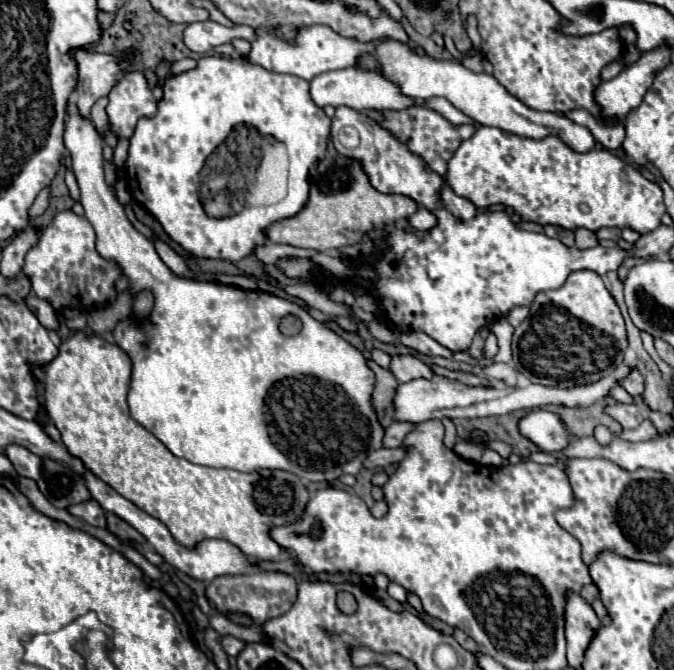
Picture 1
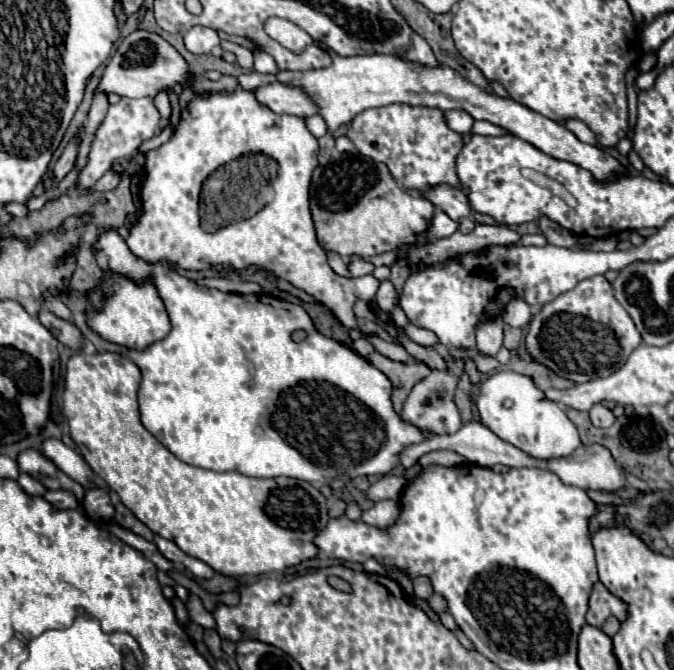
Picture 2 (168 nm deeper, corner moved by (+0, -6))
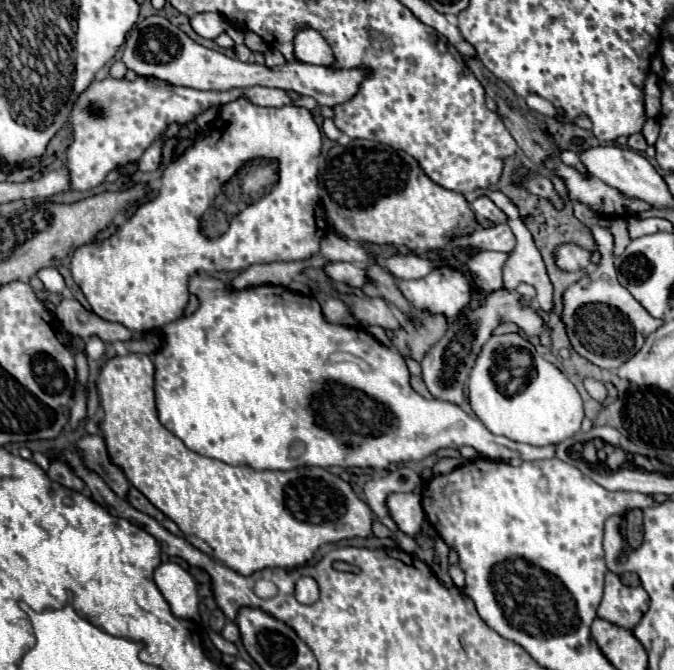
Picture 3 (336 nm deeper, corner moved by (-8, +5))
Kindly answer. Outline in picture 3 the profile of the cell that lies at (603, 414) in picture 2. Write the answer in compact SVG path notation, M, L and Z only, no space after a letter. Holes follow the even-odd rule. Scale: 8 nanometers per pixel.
M586 378L586 380L584 380L584 386L586 386L588 394L590 394L596 402L604 402L604 398L606 398L606 388L604 388L602 382L598 382L598 380L594 380L594 378Z

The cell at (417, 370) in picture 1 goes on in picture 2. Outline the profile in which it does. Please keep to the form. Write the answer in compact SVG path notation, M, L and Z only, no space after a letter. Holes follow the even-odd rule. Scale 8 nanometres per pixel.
M370 335L370 337L372 337L374 349L376 349L380 355L384 355L384 357L388 357L388 359L392 359L392 361L400 361L400 363L408 363L408 361L410 361L410 355L406 353L406 349L404 349L400 343L386 343L386 341L378 339L376 335Z

